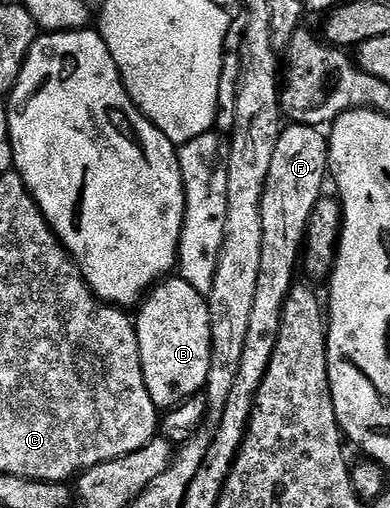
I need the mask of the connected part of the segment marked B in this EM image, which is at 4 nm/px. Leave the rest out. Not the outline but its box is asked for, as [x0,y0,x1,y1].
[135,275,211,411]

